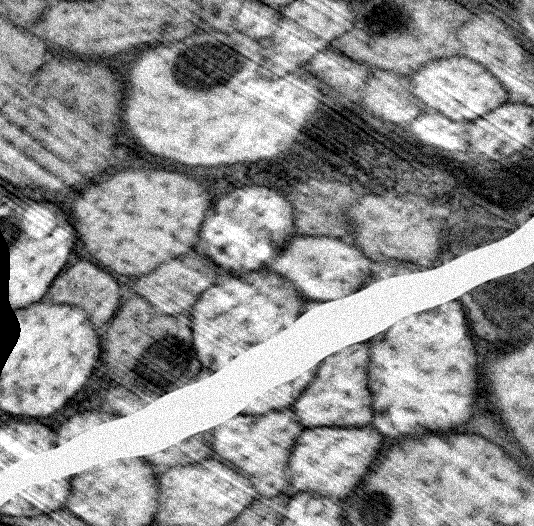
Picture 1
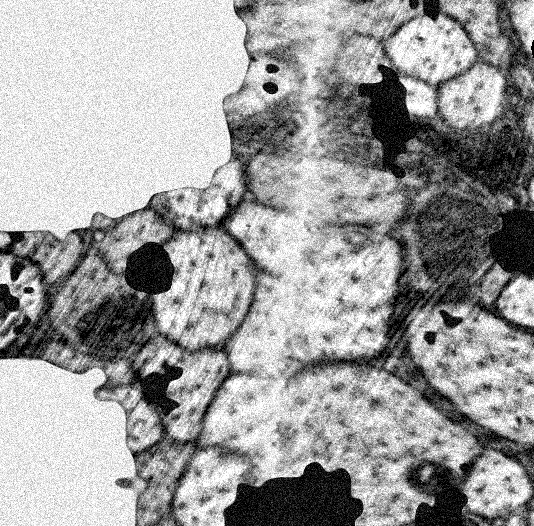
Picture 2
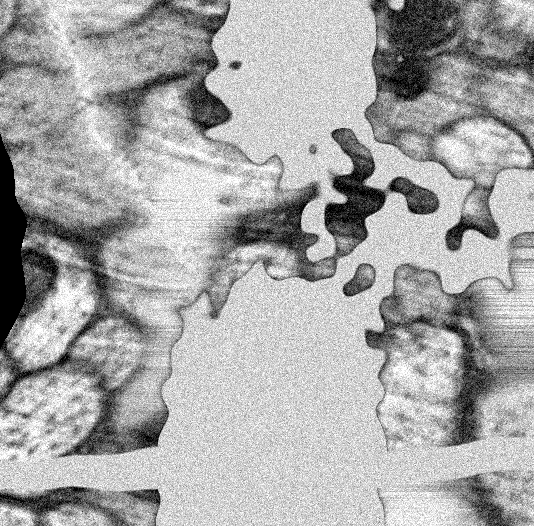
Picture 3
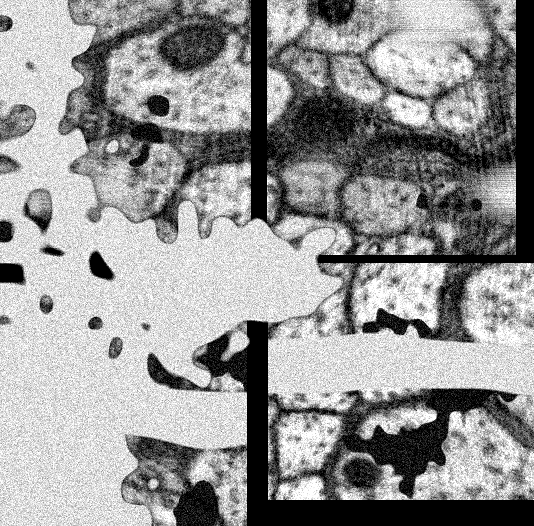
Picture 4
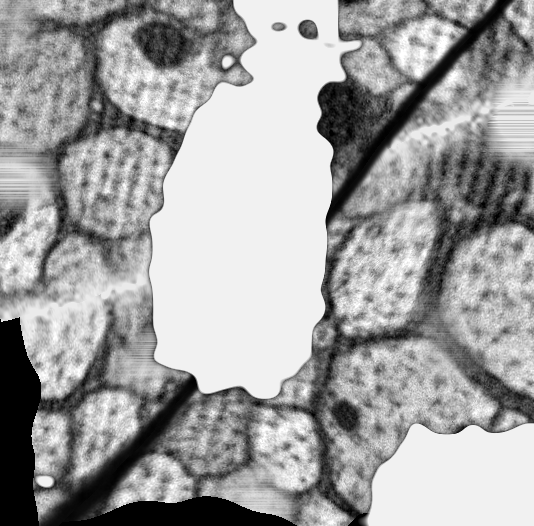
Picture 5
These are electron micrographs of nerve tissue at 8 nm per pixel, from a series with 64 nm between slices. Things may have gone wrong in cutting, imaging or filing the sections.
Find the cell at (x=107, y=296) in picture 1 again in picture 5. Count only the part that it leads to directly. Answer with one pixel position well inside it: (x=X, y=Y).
(x=74, y=267)

